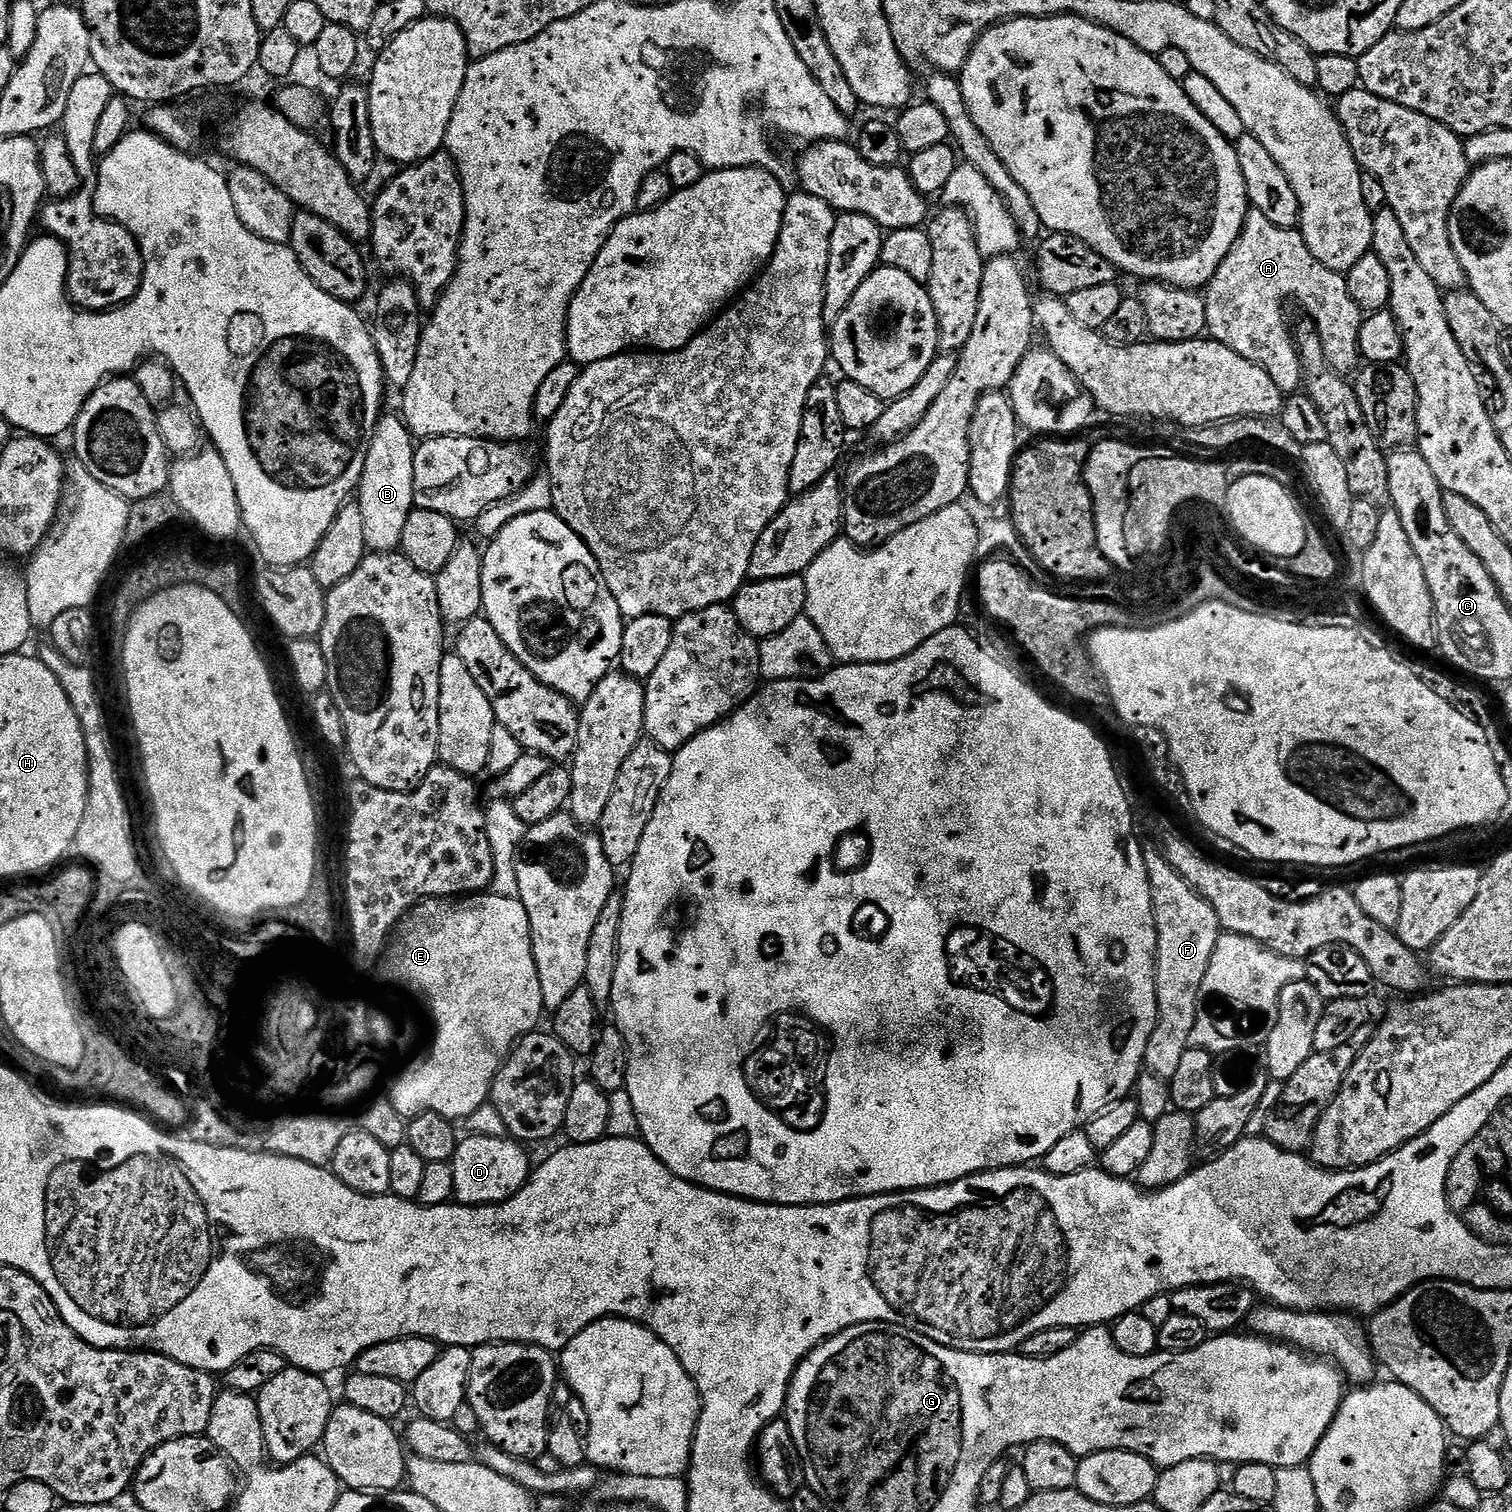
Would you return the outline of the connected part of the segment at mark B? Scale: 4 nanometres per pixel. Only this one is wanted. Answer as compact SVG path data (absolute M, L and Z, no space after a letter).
M384 414L376 421L376 433L372 435L358 489L366 546L372 552L395 552L400 547L402 530L406 530L406 518L410 518L416 503L414 498L416 446L417 441L399 415Z

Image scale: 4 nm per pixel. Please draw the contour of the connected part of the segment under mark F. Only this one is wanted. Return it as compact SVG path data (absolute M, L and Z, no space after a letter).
M1145 843L1143 850L1156 923L1156 997L1160 1011L1156 1029L1146 1046L1144 1068L1151 1075L1171 1082L1182 1062L1182 1054L1193 1043L1192 1032L1194 1036L1198 1028L1196 1007L1202 999L1202 978L1210 970L1210 958L1222 929L1210 902L1198 895L1190 882L1166 862L1159 847Z

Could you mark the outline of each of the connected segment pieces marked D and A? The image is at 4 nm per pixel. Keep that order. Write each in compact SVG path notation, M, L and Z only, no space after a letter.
M465 1135L457 1143L456 1153L450 1161L454 1170L454 1197L457 1204L501 1204L506 1202L528 1181L534 1167L528 1161L528 1152L523 1143L505 1136Z
M1249 207L1238 242L1234 242L1230 254L1226 254L1222 266L1218 266L1214 278L1206 286L1203 298L1206 302L1207 335L1222 346L1234 350L1234 354L1242 354L1246 362L1262 366L1262 370L1274 378L1274 386L1278 386L1280 392L1295 393L1299 389L1296 387L1302 384L1302 369L1300 356L1296 352L1294 332L1290 320L1288 324L1284 317L1284 303L1287 300L1297 300L1308 311L1305 312L1307 319L1316 323L1326 358L1335 372L1348 374L1352 367L1355 369L1361 363L1360 327L1364 324L1365 313L1360 311L1358 302L1350 298L1347 275L1322 266L1322 262L1310 254L1310 246L1306 246L1302 234L1296 228L1274 226L1256 208Z

